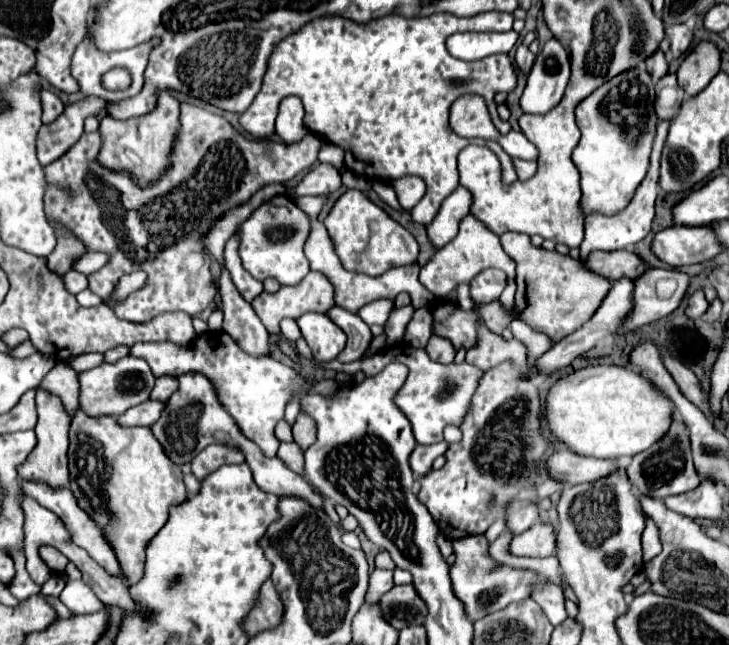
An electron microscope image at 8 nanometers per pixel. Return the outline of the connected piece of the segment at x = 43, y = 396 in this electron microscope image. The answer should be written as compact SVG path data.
M44 388L36 390L36 406L38 406L38 424L36 424L38 444L30 452L26 462L22 462L18 466L18 476L22 480L42 480L44 484L50 484L50 488L64 488L64 486L68 486L66 450L68 450L70 418L66 414L64 406L62 406L62 400L56 394L44 390Z

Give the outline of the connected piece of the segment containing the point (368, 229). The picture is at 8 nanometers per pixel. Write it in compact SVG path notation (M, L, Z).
M346 190L332 206L324 220L328 236L334 244L342 266L350 272L362 272L368 276L380 276L390 268L414 264L418 258L418 244L414 236L394 222L382 208L368 200L360 190Z

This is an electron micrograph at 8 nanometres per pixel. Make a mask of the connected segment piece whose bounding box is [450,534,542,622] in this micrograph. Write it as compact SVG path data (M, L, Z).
M484 534L468 536L462 540L452 540L452 548L456 554L456 562L450 566L452 590L454 590L454 596L464 604L464 610L466 610L466 616L470 622L480 620L482 616L486 616L490 612L498 612L512 602L526 600L532 592L534 580L542 578L530 570L514 570L508 566L496 564L488 556L488 542L486 542Z

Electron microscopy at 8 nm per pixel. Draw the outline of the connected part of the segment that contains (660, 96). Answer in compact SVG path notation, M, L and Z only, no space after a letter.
M666 74L656 82L656 112L660 118L672 118L686 94L680 90L676 74Z

